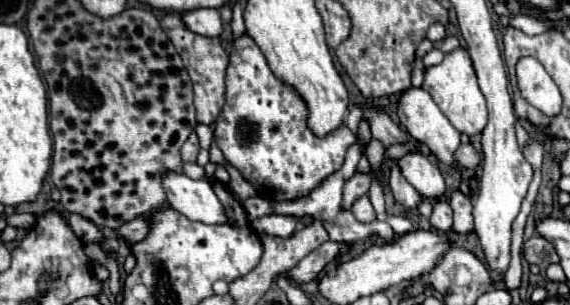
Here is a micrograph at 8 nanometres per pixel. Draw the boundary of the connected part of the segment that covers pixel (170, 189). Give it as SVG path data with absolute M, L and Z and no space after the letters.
M170 171L164 175L164 189L170 207L186 215L190 221L206 225L232 223L208 181L194 181L186 175Z

